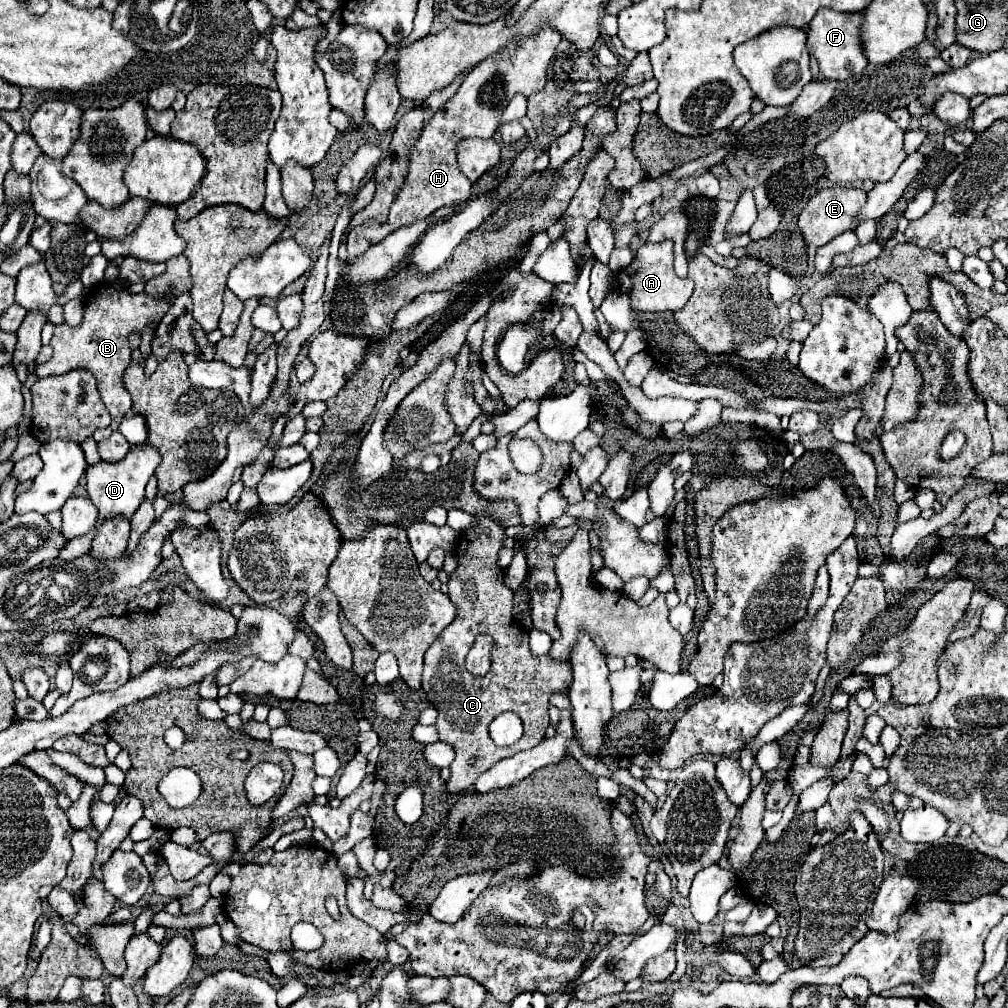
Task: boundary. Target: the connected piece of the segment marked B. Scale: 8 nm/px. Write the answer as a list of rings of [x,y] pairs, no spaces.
[[[101,285],[85,297],[85,315],[79,327],[57,325],[55,335],[51,339],[53,357],[35,367],[37,377],[49,375],[63,375],[73,369],[87,369],[97,379],[101,401],[105,403],[111,417],[121,417],[131,409],[129,391],[123,385],[123,373],[131,363],[131,347],[129,335],[143,333],[145,327],[157,327],[161,317],[173,305],[173,295],[163,295],[159,299],[149,297],[147,293],[129,293],[125,287],[119,285]]]

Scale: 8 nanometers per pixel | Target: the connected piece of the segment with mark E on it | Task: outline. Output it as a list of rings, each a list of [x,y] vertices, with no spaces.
[[[825,187],[825,189],[817,191],[817,195],[809,199],[809,203],[805,205],[805,209],[799,215],[799,229],[803,231],[805,245],[817,249],[821,245],[829,243],[833,237],[841,235],[843,231],[855,229],[859,223],[857,213],[865,205],[865,201],[867,201],[867,193],[857,187]]]

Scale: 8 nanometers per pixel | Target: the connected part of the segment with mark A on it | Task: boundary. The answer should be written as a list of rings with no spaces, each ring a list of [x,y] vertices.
[[[661,241],[661,243],[645,243],[639,247],[633,263],[621,271],[617,271],[617,285],[619,291],[629,295],[631,309],[635,311],[677,311],[681,309],[691,293],[693,293],[693,281],[691,279],[679,279],[673,271],[673,241]]]

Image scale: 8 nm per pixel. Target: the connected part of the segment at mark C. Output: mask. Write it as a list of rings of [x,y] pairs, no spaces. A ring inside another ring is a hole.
[[[475,515],[475,525],[473,529],[465,529],[459,535],[457,541],[457,569],[449,575],[449,599],[453,601],[453,605],[457,607],[457,617],[453,619],[453,623],[447,625],[447,629],[441,631],[439,637],[435,637],[435,641],[429,645],[429,649],[425,651],[425,667],[423,667],[423,691],[427,693],[427,699],[435,705],[435,709],[439,711],[437,717],[437,731],[439,731],[439,741],[449,743],[455,749],[455,759],[451,763],[451,779],[447,781],[447,789],[451,793],[463,793],[467,789],[473,787],[475,779],[491,769],[497,761],[505,759],[505,757],[513,757],[519,751],[531,749],[537,743],[543,741],[545,737],[545,729],[549,727],[549,697],[553,693],[563,693],[569,691],[569,685],[573,681],[571,675],[571,665],[567,661],[553,661],[549,655],[543,657],[533,657],[529,651],[529,633],[525,631],[525,627],[513,617],[513,591],[503,583],[505,571],[499,567],[497,563],[497,555],[503,547],[505,541],[505,529],[501,525],[497,525],[493,519],[489,517],[481,517]],[[487,633],[493,637],[493,663],[491,663],[491,671],[485,677],[475,677],[465,669],[465,657],[475,641],[477,635]],[[505,711],[513,711],[521,717],[523,721],[523,737],[521,741],[509,745],[509,747],[497,747],[491,737],[489,737],[489,723],[505,713]]]

